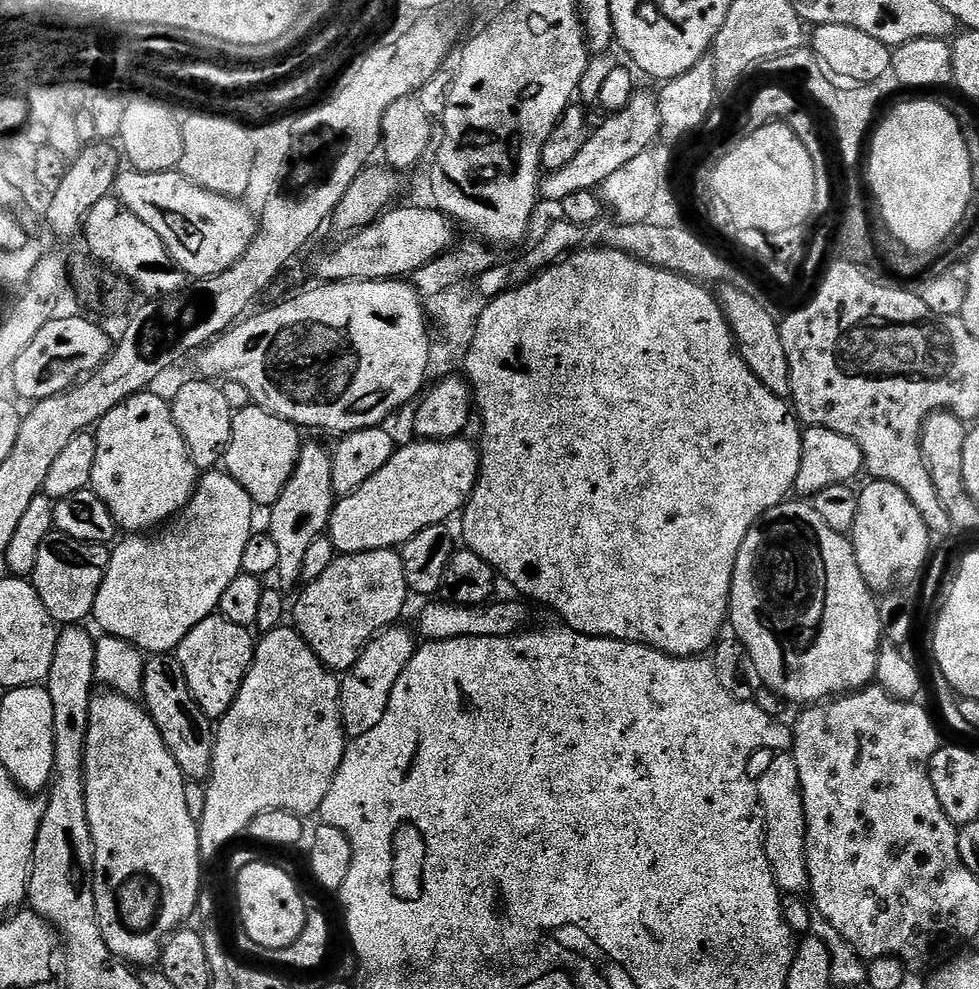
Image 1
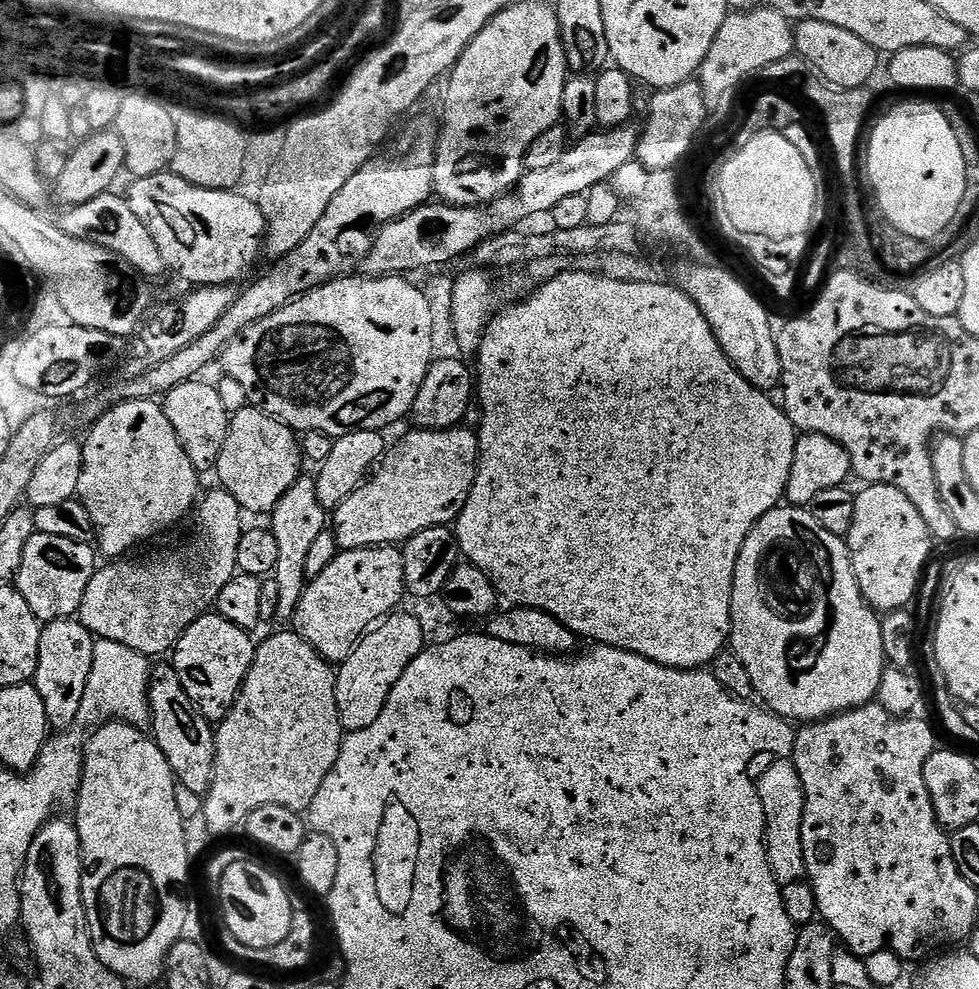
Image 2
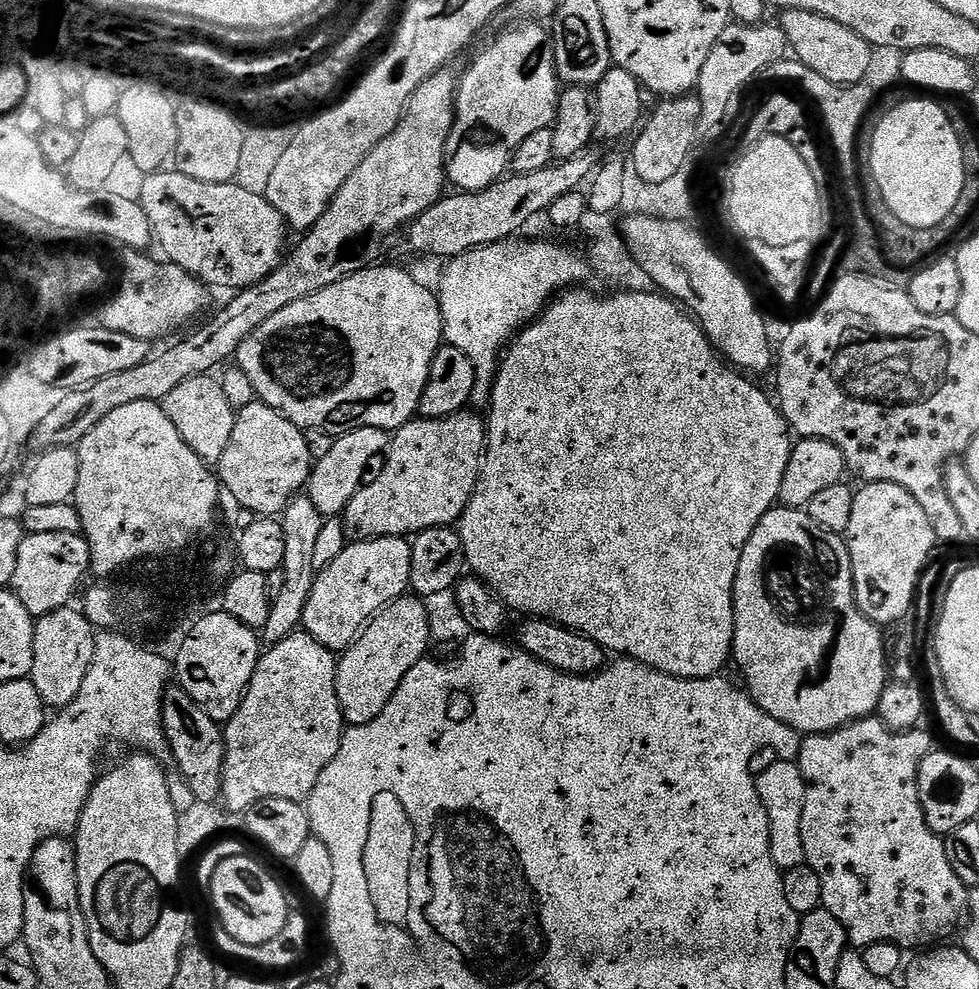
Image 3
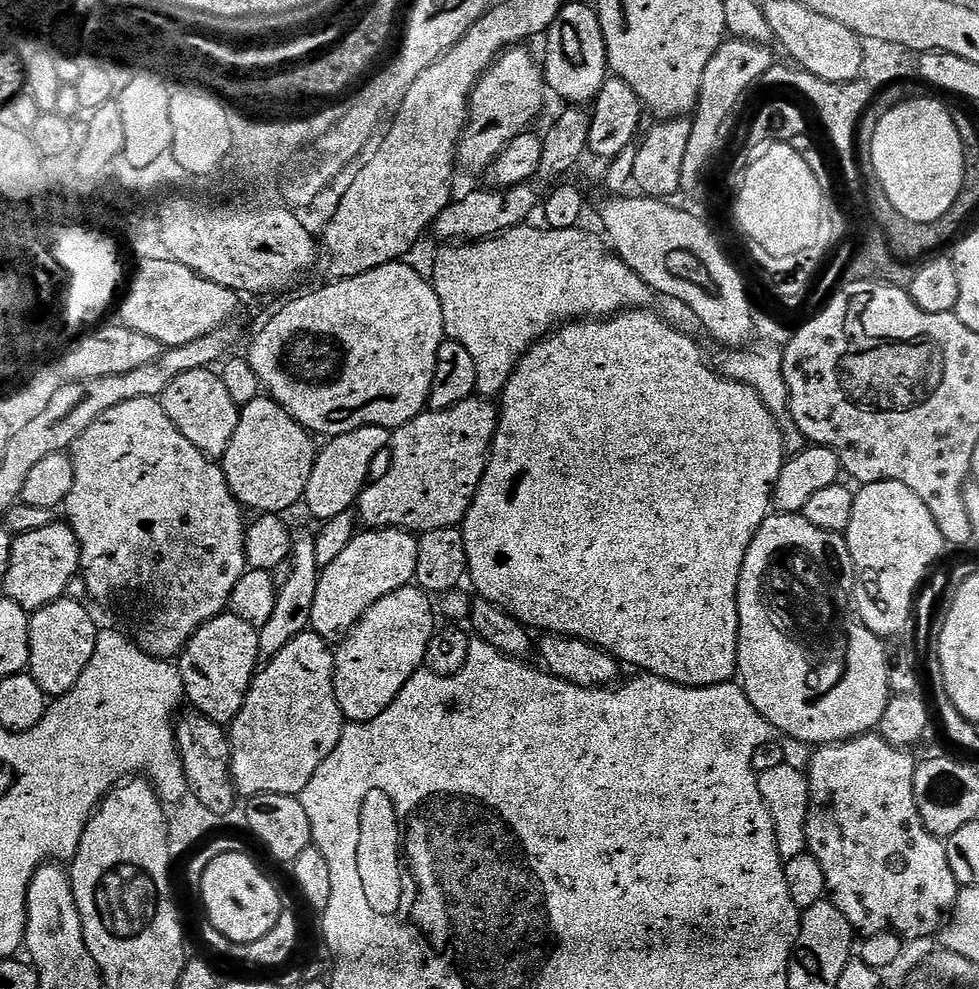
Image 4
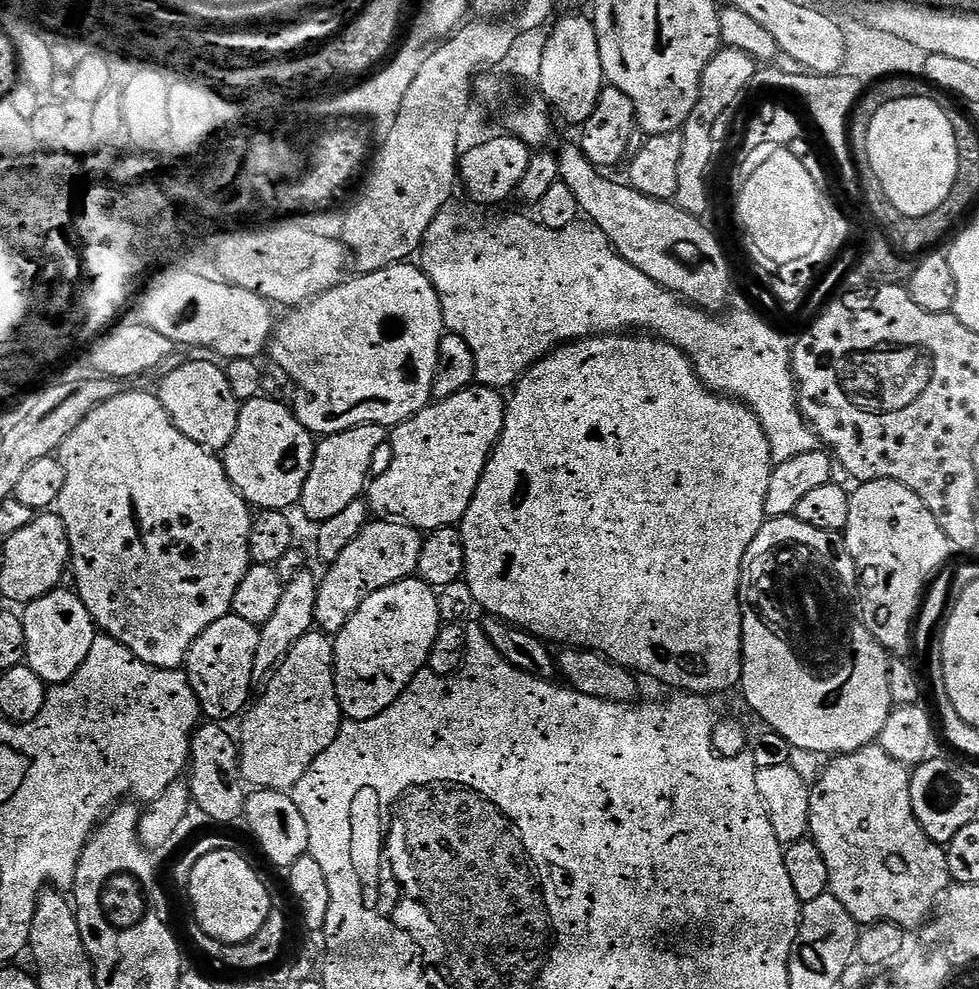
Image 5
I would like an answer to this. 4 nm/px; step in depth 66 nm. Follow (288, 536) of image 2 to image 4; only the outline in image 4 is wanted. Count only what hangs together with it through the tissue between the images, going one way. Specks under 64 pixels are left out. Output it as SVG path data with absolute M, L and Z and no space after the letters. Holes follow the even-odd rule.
M311 531L295 533L290 557L292 573L279 585L274 610L271 612L266 626L262 626L258 630L260 633L258 650L261 661L273 660L291 640L298 638L298 634L309 631L314 610L314 594L318 590L318 578L322 571L314 555L315 541L316 537Z

